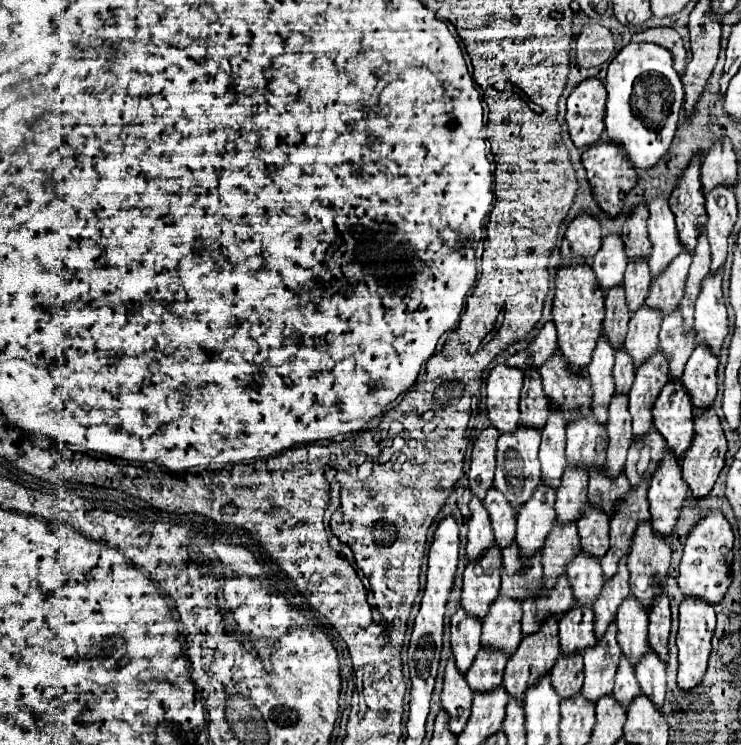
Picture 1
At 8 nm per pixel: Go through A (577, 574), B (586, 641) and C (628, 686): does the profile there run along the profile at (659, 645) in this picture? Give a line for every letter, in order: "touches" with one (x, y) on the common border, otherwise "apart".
A: apart
B: apart
C: apart

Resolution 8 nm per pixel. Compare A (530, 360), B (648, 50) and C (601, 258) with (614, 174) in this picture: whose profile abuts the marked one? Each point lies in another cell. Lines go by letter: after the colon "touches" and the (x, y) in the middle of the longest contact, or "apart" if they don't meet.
A: apart
B: touches (623, 151)
C: apart

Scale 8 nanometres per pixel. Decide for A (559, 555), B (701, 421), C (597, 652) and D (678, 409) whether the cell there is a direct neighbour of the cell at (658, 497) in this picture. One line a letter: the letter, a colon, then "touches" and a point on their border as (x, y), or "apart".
A: apart
B: touches (683, 478)
C: apart
D: touches (673, 454)

